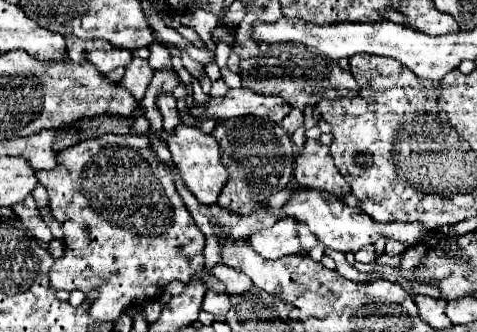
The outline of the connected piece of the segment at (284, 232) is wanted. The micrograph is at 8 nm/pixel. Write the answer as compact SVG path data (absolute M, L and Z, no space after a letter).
M281 217L269 229L251 235L251 247L265 259L279 259L301 251L299 237L295 231L295 221L291 217Z

